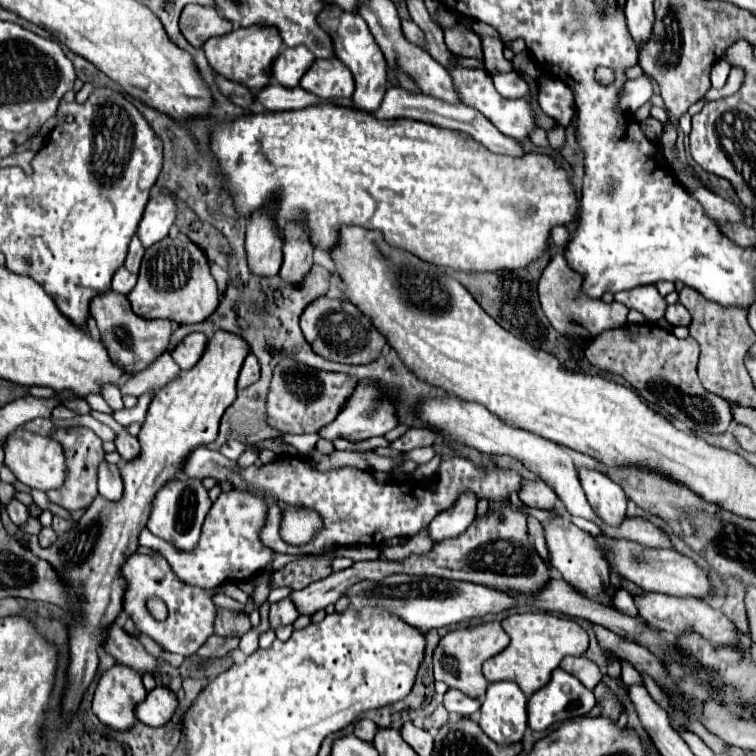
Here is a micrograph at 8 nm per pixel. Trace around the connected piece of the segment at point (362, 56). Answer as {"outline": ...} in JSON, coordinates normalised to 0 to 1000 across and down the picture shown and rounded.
{"outline":[[[434,5],[423,16],[421,29],[439,48],[442,63],[444,63],[444,74],[452,79],[452,85],[468,101],[468,108],[471,108],[471,119],[466,124],[468,143],[489,148],[489,151],[497,148],[503,143],[503,135],[505,135],[508,124],[511,124],[511,79],[505,74],[503,61],[492,50],[492,42],[487,40],[487,32],[476,24],[476,19],[455,16],[447,8],[442,8],[442,5]]]}

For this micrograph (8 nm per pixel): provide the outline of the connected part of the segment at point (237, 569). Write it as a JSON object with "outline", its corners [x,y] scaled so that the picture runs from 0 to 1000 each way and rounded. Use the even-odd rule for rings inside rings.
{"outline":[[[304,648],[288,656],[288,661],[280,667],[272,690],[267,696],[267,709],[262,717],[262,725],[257,730],[241,730],[217,717],[214,712],[204,709],[196,698],[185,706],[185,722],[196,722],[209,728],[222,746],[228,749],[230,759],[254,775],[265,778],[283,778],[296,770],[320,770],[331,767],[336,759],[341,759],[354,743],[362,741],[362,730],[352,725],[344,714],[344,698],[349,696],[352,685],[352,669],[331,651]]]}

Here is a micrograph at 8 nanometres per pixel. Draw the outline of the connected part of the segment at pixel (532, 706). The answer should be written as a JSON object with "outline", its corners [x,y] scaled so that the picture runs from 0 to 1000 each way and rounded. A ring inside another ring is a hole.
{"outline":[[[735,884],[730,889],[730,897],[728,902],[714,910],[701,926],[698,926],[698,960],[709,968],[714,966],[722,966],[728,963],[730,958],[738,958],[738,955],[749,955],[749,952],[757,952],[757,950],[765,950],[765,947],[775,947],[780,944],[780,939],[788,934],[788,923],[786,918],[772,910],[765,897],[759,897],[757,892],[746,889],[743,884]]]}

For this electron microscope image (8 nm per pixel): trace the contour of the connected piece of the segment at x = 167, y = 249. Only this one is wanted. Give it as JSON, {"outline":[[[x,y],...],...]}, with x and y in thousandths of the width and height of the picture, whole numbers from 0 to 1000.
{"outline":[[[217,315],[193,331],[183,373],[169,389],[169,397],[185,421],[220,421],[233,429],[262,429],[286,410],[291,394],[270,333],[259,323],[246,323],[235,315]]]}

